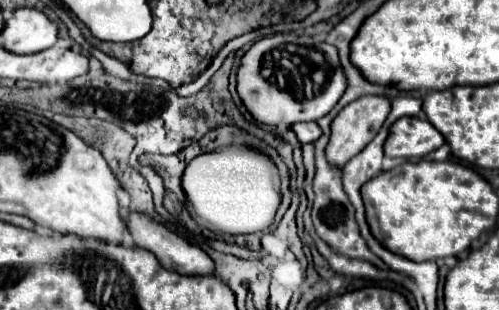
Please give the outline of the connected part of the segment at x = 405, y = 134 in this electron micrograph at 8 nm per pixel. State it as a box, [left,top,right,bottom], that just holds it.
[385,117,445,157]

